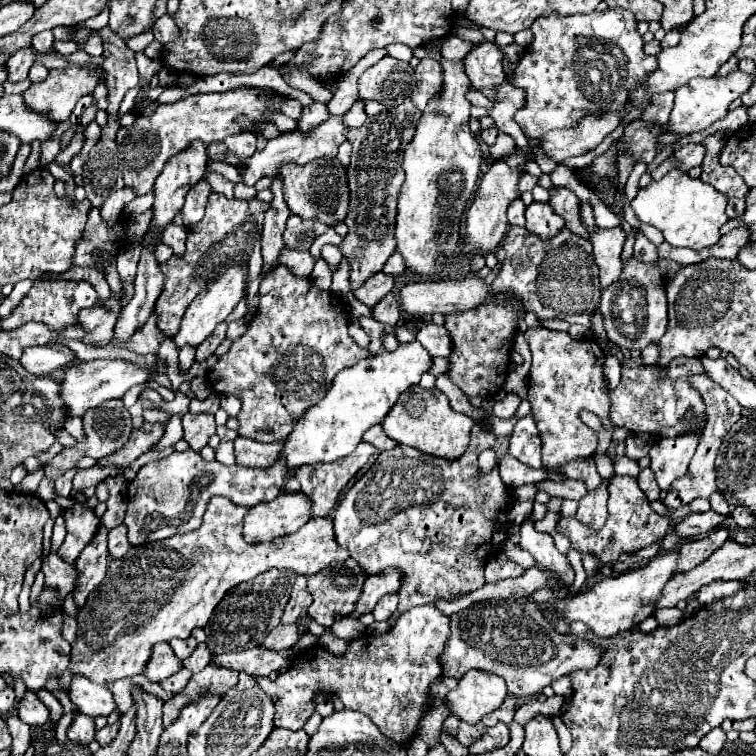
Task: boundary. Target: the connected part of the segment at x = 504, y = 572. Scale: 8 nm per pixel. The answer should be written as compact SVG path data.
M498 553L496 557L492 557L484 569L484 577L488 583L506 579L506 577L518 577L524 573L524 567L512 563L510 559L506 559L504 553Z

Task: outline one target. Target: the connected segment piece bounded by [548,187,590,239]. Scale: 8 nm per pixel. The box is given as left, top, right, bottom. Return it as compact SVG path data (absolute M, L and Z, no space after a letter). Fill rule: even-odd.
M560 187L554 193L550 193L548 203L554 207L554 213L566 221L566 227L572 233L576 233L584 239L590 239L590 231L582 225L582 219L580 219L580 199L572 191Z

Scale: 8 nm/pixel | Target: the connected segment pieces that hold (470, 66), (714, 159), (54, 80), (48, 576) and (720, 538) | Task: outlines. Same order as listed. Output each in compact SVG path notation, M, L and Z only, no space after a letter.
M492 41L480 43L464 57L466 75L470 77L472 85L490 101L494 101L494 87L506 81L506 75L502 73L502 57L500 47Z
M716 131L702 141L702 145L706 147L706 159L702 161L700 179L712 181L714 189L728 197L726 215L728 219L736 219L738 215L742 215L742 211L746 211L746 195L750 189L732 167L724 167L718 161L718 151L722 151L728 137L730 137L728 131Z
M68 65L64 69L52 69L42 83L30 85L24 91L24 101L32 111L48 113L52 119L58 119L58 121L68 121L72 111L74 111L76 101L84 95L92 95L94 87L100 85L100 83L102 83L100 71L94 71L94 69L88 69L88 67L78 67L78 65Z
M50 553L44 561L40 571L44 573L44 585L56 589L60 595L60 599L64 601L66 595L70 593L74 579L76 579L76 569L68 563L64 563L56 553Z
M716 529L714 535L708 535L706 539L698 539L698 541L680 545L680 549L678 549L680 559L678 559L678 571L676 573L686 573L692 567L706 561L726 539L728 539L728 531Z

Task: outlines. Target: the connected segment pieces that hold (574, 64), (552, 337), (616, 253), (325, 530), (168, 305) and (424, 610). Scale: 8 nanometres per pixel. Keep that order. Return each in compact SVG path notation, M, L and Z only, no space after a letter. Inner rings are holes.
M622 9L570 17L552 13L534 21L534 41L526 47L512 81L512 85L526 89L526 105L516 111L514 119L530 139L538 139L552 129L576 127L578 119L586 115L622 111L630 103L630 87L642 83L654 71L658 61L642 51L644 41L636 29L634 13L632 17L624 13ZM580 65L594 71L580 71Z
M528 327L524 331L524 337L528 339L530 351L532 351L532 367L530 367L530 383L528 383L528 401L532 403L532 417L538 425L540 437L542 437L542 463L546 467L562 467L568 461L574 461L578 457L590 457L596 451L598 437L596 433L586 427L580 419L580 411L592 411L604 419L604 425L608 431L614 429L608 413L610 413L610 395L606 389L606 379L602 373L602 359L604 351L602 347L590 339L572 339L568 333L560 331L548 331L542 327Z
M604 229L602 235L592 237L592 255L600 269L600 287L606 289L610 283L614 283L622 271L622 245L624 245L626 233L616 229Z
M212 497L200 529L158 543L132 547L126 561L124 557L114 559L106 577L90 593L76 617L78 633L72 643L70 667L58 679L58 691L70 693L70 679L74 675L88 677L100 685L142 675L156 643L188 639L194 629L208 623L226 591L254 579L270 567L292 569L298 575L314 575L322 567L350 557L336 541L330 517L310 519L298 529L298 535L248 545L242 537L246 513L246 507L234 505L226 497Z
M212 193L206 203L206 213L198 225L194 225L188 231L186 241L186 255L184 257L170 257L166 263L160 265L160 271L164 275L164 287L156 301L154 313L158 315L158 329L166 337L174 337L180 327L180 319L186 311L186 307L192 303L192 299L206 287L210 279L216 279L234 263L244 263L256 239L262 233L262 221L264 213L268 209L268 203L262 203L258 199L250 201L238 201L238 199L226 199L224 195Z
M422 605L412 607L410 611L404 611L396 625L384 633L384 635L362 635L348 643L346 651L342 655L332 655L324 647L311 648L310 652L302 652L292 661L291 667L280 675L276 681L270 681L268 677L254 677L258 685L264 689L264 693L272 697L280 697L276 701L276 717L274 725L284 727L290 731L298 731L304 727L304 723L314 713L314 697L320 695L336 695L344 709L362 711L372 719L372 723L382 731L382 735L390 737L392 741L400 745L408 745L412 737L416 735L420 727L422 715L430 709L430 685L442 675L440 667L440 653L448 641L450 635L450 619L440 613L434 605Z

